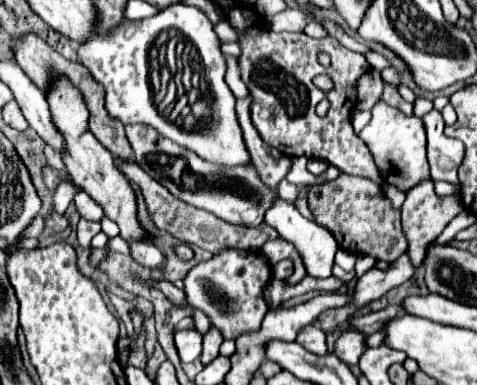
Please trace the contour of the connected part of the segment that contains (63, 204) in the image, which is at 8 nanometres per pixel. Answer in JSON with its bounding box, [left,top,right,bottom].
[53,183,81,213]

